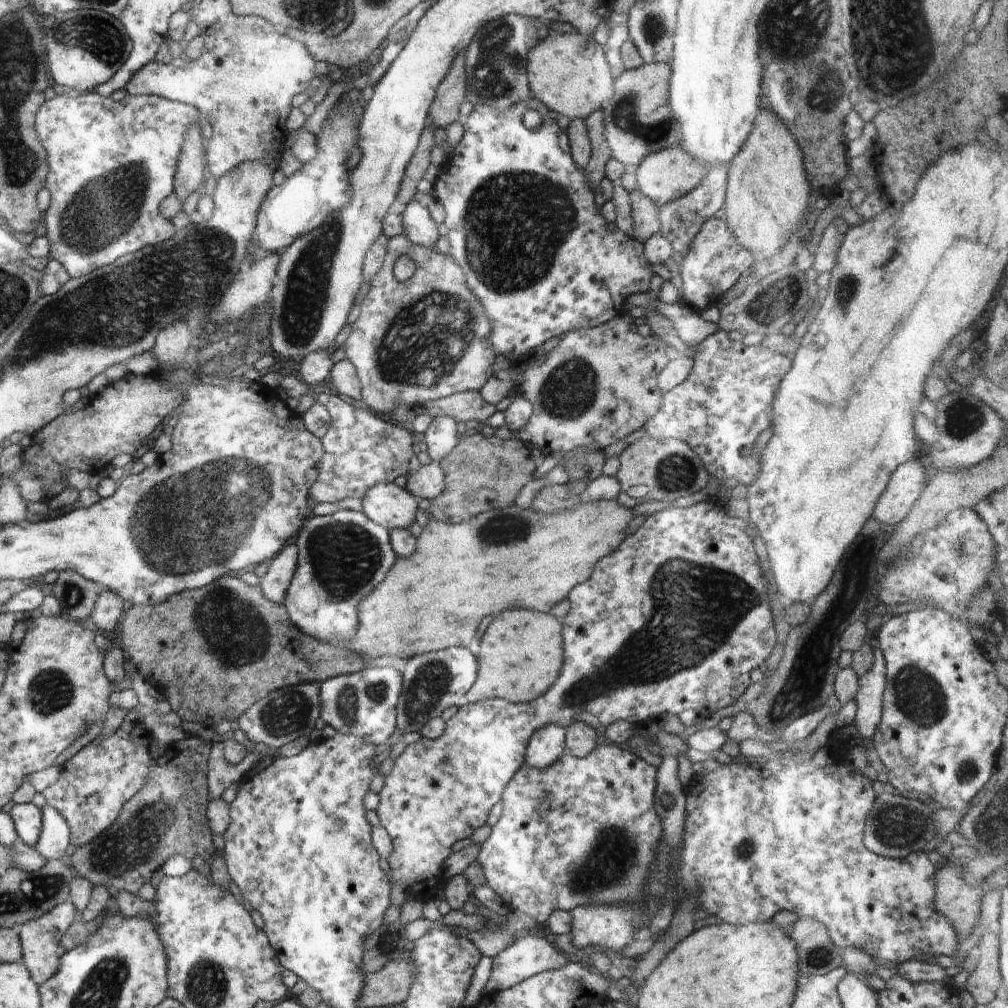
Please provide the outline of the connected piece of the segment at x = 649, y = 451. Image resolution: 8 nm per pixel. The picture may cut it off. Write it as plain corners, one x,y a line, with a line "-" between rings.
646,435
641,440
627,446
619,455
620,468
617,479
621,492
618,504
624,508
632,508
635,501
665,500
672,502
676,498
684,498
690,494
700,492
708,484
708,472
698,456
686,442
678,439
656,440

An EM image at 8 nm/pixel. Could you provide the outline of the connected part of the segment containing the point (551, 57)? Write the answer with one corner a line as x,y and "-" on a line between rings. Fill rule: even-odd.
555,33
540,40
526,56
526,76
532,96
545,104
550,111
582,119
604,108
614,94
610,74
602,46
592,36
580,33
-
588,50
592,56
588,56

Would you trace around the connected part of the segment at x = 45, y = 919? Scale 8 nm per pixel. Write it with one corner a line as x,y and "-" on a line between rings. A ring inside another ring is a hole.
70,901
58,904
38,919
26,922
17,929
21,945
21,961
29,972
29,976
36,984
44,984
57,973
60,967
61,949
59,939
74,921
74,906

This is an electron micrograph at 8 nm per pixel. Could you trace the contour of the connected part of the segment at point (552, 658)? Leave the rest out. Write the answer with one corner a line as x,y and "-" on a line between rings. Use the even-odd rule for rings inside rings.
522,608
504,610
488,626
488,630
482,638
482,644
484,646
480,646
480,652
478,652
478,666
480,666
478,680
465,694
468,702
498,696
498,698
504,698
508,702
526,702
528,704
534,698
542,696
542,692
546,692
556,682
556,678
560,674
564,658
562,626
550,614
542,614
542,612
534,612
534,610
522,610

